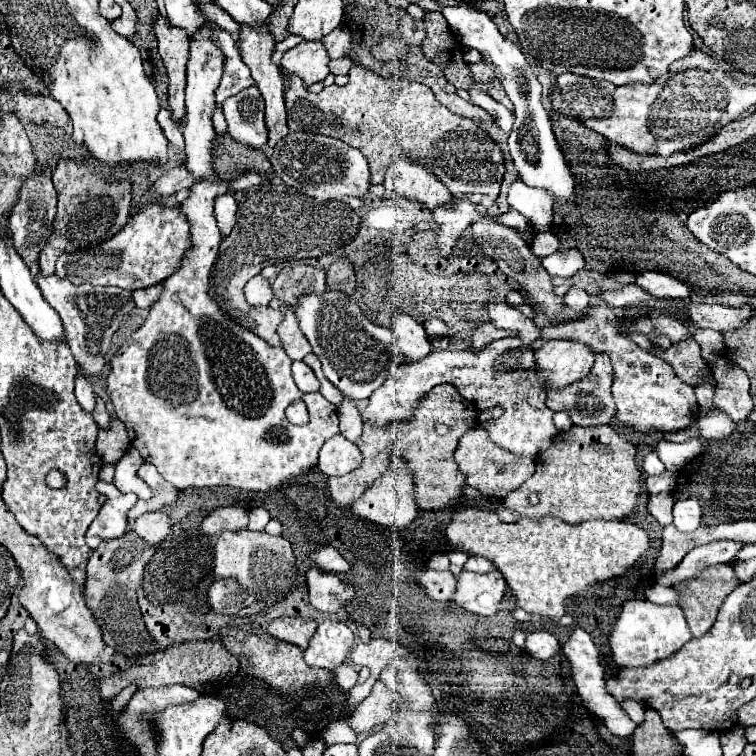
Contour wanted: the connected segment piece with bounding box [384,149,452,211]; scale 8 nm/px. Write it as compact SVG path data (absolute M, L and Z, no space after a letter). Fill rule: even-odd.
M400 149L396 151L392 165L386 173L386 195L384 197L404 197L410 201L420 201L428 211L452 201L450 191L440 183L430 171L412 163Z

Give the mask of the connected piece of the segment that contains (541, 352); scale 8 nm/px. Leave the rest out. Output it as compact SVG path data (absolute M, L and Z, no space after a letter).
M550 339L534 351L536 373L544 389L560 389L588 375L594 363L594 353L576 341Z

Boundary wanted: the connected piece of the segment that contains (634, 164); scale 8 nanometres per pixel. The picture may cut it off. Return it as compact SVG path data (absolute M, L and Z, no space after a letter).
M606 145L606 151L608 151L608 157L612 159L612 163L620 165L626 171L658 171L658 169L688 165L694 161L692 155L686 155L686 153L678 153L678 155L672 155L666 159L660 155L638 155L628 149L622 149L618 145Z

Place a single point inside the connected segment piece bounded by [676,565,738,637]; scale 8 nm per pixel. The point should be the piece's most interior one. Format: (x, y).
(700, 599)

